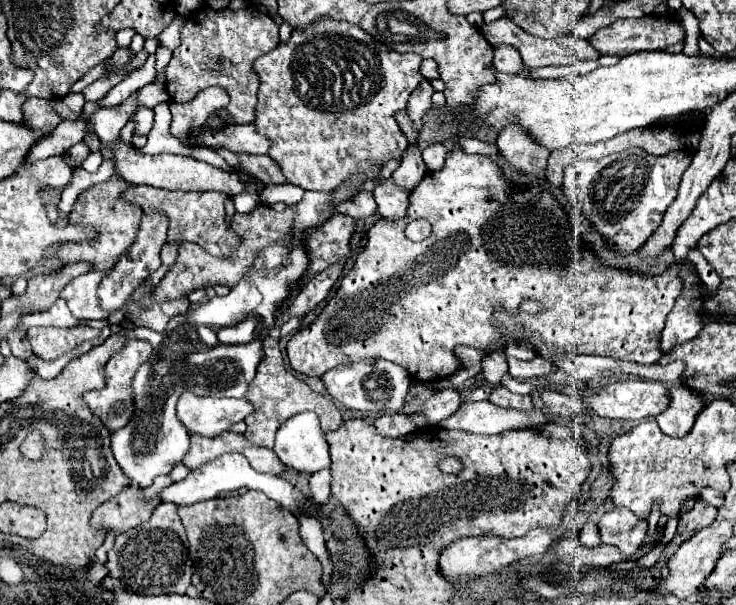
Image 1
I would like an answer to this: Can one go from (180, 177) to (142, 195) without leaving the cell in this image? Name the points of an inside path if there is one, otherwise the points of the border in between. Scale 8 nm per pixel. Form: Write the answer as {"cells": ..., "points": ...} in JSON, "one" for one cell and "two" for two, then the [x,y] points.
{"cells":"two","points":[[133,185],[148,185],[171,191],[218,191],[222,192],[222,194],[227,194],[232,198]]}

